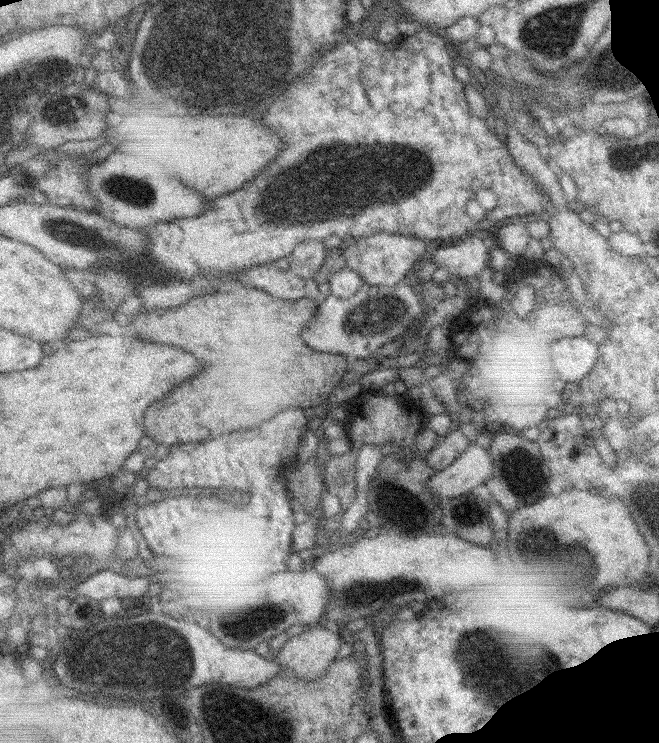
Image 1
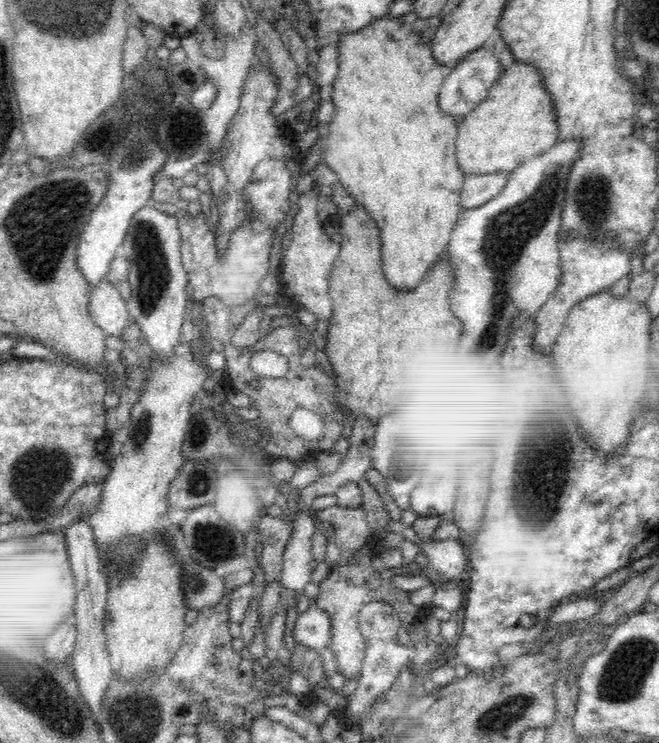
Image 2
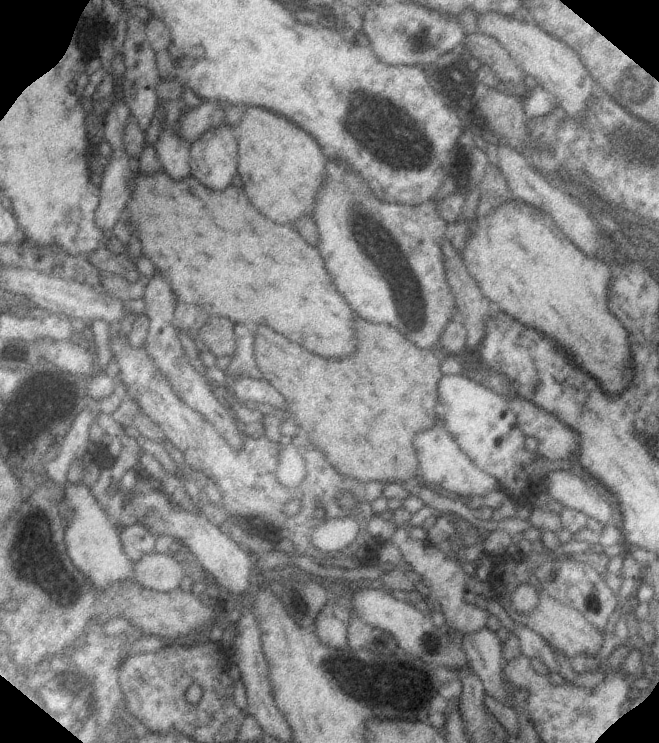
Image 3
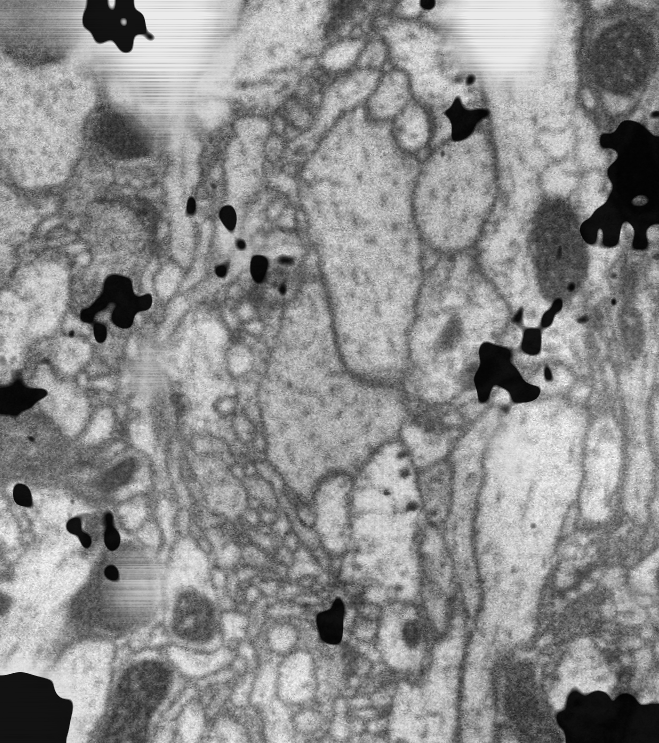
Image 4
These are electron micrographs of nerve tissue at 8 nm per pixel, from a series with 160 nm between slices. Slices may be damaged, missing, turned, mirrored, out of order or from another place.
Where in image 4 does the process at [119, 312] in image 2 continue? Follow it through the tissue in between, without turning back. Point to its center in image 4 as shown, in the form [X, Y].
[69, 354]

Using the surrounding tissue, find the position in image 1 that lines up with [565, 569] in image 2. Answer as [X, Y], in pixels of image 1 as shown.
[466, 133]

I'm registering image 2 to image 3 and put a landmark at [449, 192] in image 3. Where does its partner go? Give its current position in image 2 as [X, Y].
[592, 295]

